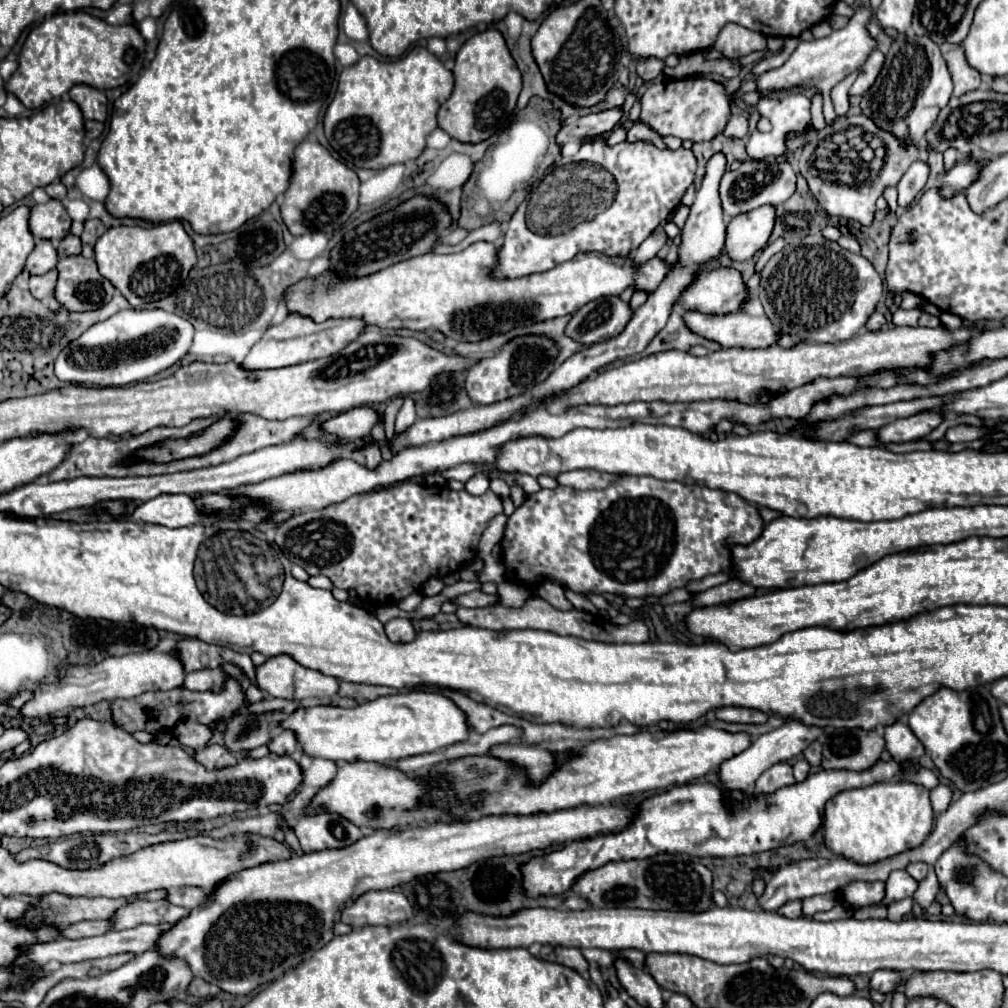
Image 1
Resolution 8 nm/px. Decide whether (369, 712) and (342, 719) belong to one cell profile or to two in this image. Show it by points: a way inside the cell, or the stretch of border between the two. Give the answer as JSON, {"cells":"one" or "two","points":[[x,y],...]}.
{"cells":"one","points":[[354,726]]}

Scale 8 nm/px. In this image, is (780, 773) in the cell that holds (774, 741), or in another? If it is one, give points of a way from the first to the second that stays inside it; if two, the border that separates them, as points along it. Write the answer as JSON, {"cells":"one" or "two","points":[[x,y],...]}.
{"cells":"two","points":[[751,792],[757,778],[765,770],[779,762],[787,761]]}

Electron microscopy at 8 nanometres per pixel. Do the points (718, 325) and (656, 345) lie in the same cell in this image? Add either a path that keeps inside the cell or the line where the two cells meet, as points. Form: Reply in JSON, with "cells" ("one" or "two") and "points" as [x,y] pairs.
{"cells":"two","points":[[682,312],[683,322],[691,332],[694,332],[695,334],[698,334],[699,336],[706,338],[707,340],[718,342],[722,347]]}

